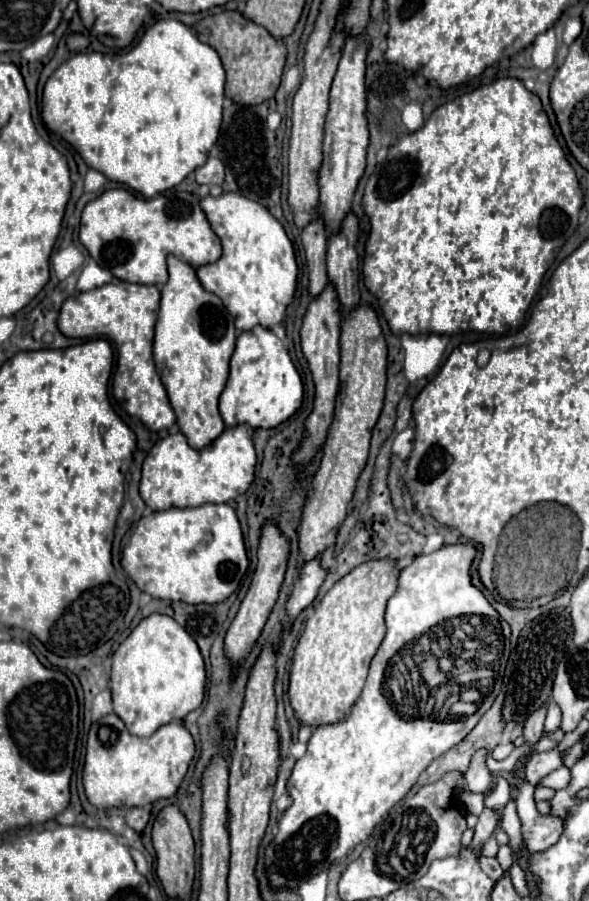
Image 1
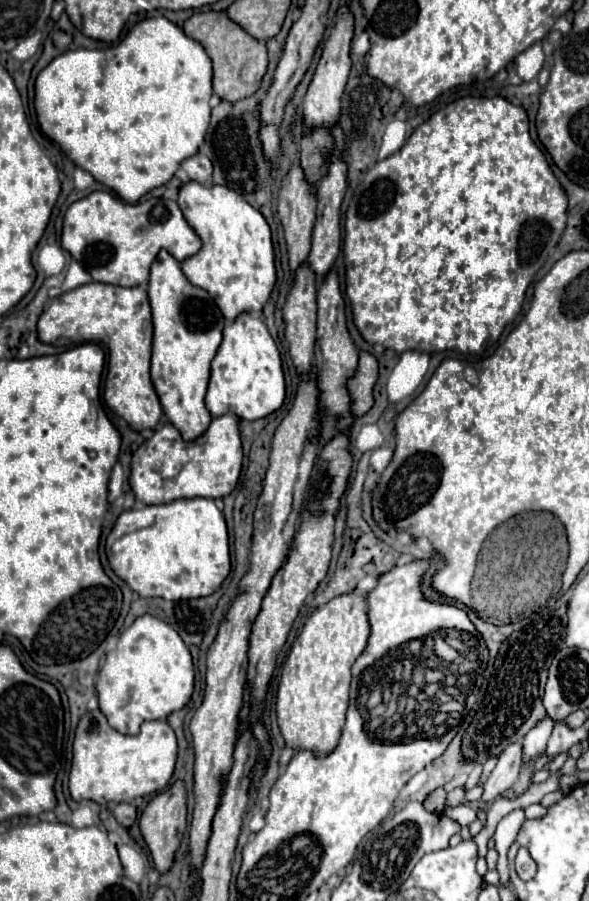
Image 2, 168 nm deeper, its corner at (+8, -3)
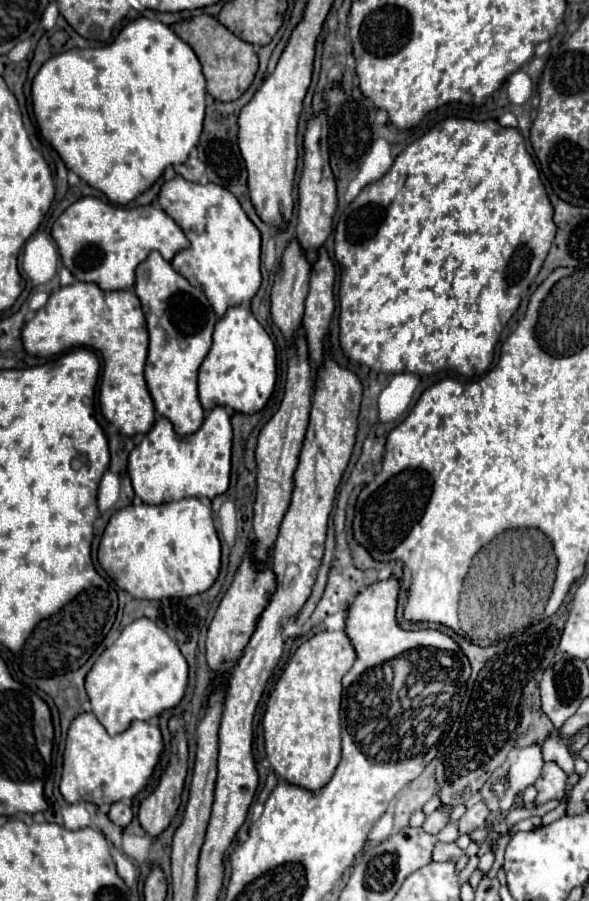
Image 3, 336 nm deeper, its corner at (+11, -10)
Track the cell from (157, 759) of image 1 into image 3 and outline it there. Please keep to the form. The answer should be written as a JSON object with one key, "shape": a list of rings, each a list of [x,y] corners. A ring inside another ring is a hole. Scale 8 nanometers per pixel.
{"shape":[[[81,713],[69,727],[67,745],[63,753],[63,779],[61,795],[67,803],[117,803],[141,793],[161,759],[163,737],[155,723],[133,721],[125,733],[111,737],[93,713]]]}

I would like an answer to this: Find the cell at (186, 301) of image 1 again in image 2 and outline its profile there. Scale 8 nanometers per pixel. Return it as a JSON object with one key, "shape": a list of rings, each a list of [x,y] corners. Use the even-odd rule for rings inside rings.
{"shape":[[[160,250],[150,266],[148,298],[154,320],[152,344],[152,382],[168,420],[180,430],[184,440],[198,438],[210,424],[212,416],[204,406],[210,378],[210,362],[222,342],[224,318],[210,294],[188,282],[180,262],[166,250]]]}

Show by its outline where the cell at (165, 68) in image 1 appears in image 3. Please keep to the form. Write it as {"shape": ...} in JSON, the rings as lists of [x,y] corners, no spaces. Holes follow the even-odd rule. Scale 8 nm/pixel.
{"shape":[[[139,17],[133,23],[125,25],[123,31],[117,35],[117,39],[111,45],[105,45],[105,47],[99,47],[99,49],[71,49],[71,51],[65,51],[65,53],[59,53],[59,55],[47,59],[32,81],[31,93],[33,113],[35,113],[35,119],[37,119],[41,137],[59,153],[59,157],[63,159],[63,163],[67,165],[69,171],[77,173],[83,181],[87,181],[91,187],[105,193],[109,197],[109,201],[117,203],[117,205],[127,205],[137,195],[147,191],[163,175],[163,171],[169,165],[179,165],[179,163],[187,161],[191,149],[197,145],[197,141],[201,137],[207,95],[206,80],[195,51],[185,41],[181,41],[169,29],[169,25],[165,25],[157,19],[147,19],[147,17]]]}

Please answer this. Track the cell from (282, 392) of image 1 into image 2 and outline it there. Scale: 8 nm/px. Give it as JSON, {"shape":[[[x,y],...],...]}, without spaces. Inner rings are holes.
{"shape":[[[242,312],[224,326],[222,344],[212,360],[206,408],[212,416],[234,412],[238,418],[258,420],[278,410],[286,396],[280,352],[266,324],[252,312]]]}

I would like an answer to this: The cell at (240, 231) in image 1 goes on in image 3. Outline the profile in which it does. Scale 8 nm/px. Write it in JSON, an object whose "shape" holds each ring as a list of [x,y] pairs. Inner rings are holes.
{"shape":[[[177,175],[161,187],[159,203],[191,243],[189,249],[173,257],[171,265],[175,271],[187,277],[191,285],[203,289],[219,317],[223,317],[229,307],[249,303],[261,287],[261,233],[245,215],[237,197],[221,185],[191,183]]]}

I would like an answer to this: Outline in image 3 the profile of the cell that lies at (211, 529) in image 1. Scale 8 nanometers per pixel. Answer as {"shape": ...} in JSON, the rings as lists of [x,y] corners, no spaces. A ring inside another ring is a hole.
{"shape":[[[181,499],[167,505],[131,505],[117,511],[101,537],[97,559],[105,573],[135,599],[191,597],[207,591],[221,567],[221,543],[209,501]]]}

